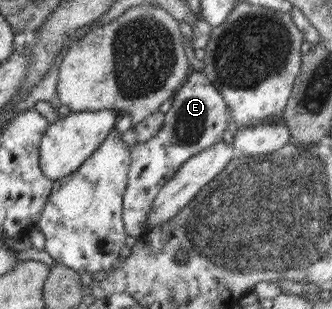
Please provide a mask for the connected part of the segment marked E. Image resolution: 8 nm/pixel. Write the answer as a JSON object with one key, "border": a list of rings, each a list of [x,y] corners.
{"border":[[[191,71],[186,82],[174,93],[172,106],[164,114],[158,133],[145,142],[137,141],[130,146],[130,167],[124,199],[122,218],[125,233],[130,242],[143,233],[149,209],[161,187],[172,178],[184,162],[201,150],[223,141],[230,113],[222,94],[211,84],[203,71]]]}

